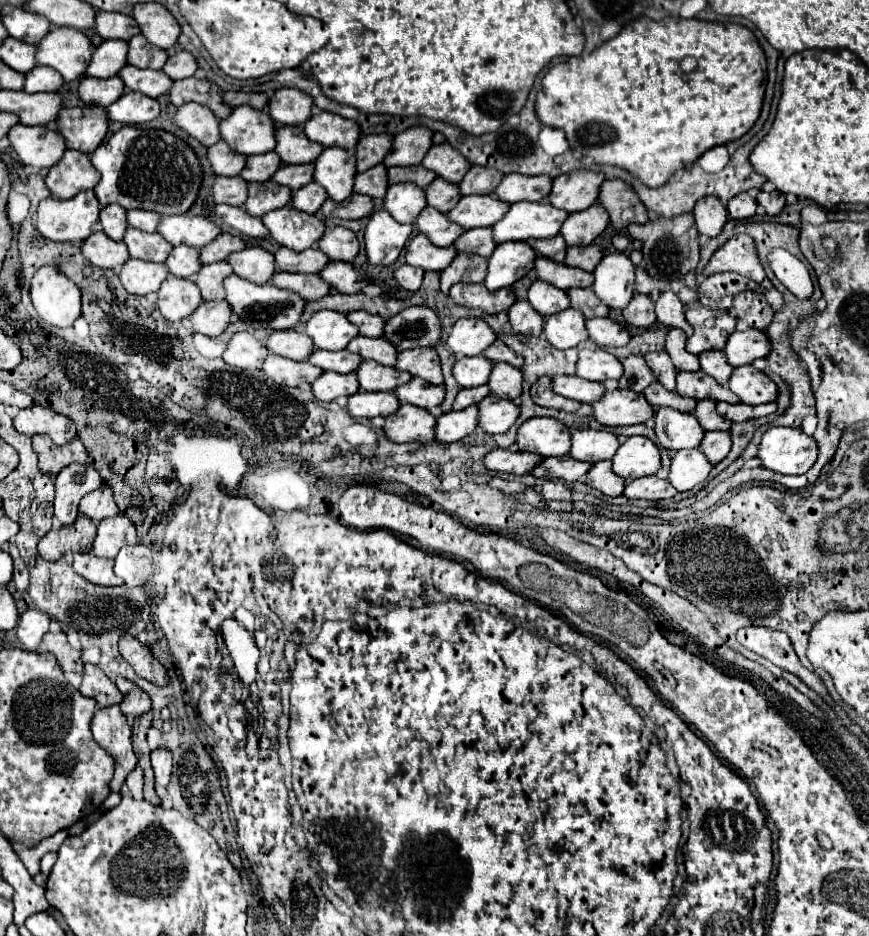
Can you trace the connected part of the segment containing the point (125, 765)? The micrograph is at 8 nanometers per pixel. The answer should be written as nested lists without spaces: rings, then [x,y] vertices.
[[[119,706],[99,708],[93,716],[91,730],[95,740],[115,758],[115,776],[111,790],[119,792],[127,774],[137,766],[137,756],[131,746],[131,726]]]

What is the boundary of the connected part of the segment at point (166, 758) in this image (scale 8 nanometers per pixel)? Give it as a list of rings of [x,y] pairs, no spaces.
[[[157,748],[151,752],[151,764],[155,770],[155,790],[159,796],[165,796],[165,788],[171,778],[171,752],[169,748]]]

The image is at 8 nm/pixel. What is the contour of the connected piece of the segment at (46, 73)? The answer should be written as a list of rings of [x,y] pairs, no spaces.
[[[35,66],[25,80],[25,92],[55,92],[63,84],[63,76],[45,66]]]

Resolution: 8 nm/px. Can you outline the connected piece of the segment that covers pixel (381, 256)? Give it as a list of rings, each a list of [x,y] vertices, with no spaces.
[[[375,212],[365,228],[367,258],[375,266],[393,264],[413,232],[413,224],[397,224],[389,212]]]

